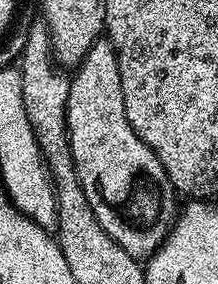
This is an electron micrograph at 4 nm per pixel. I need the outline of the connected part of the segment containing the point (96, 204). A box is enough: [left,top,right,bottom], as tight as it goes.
[65,42,179,260]

